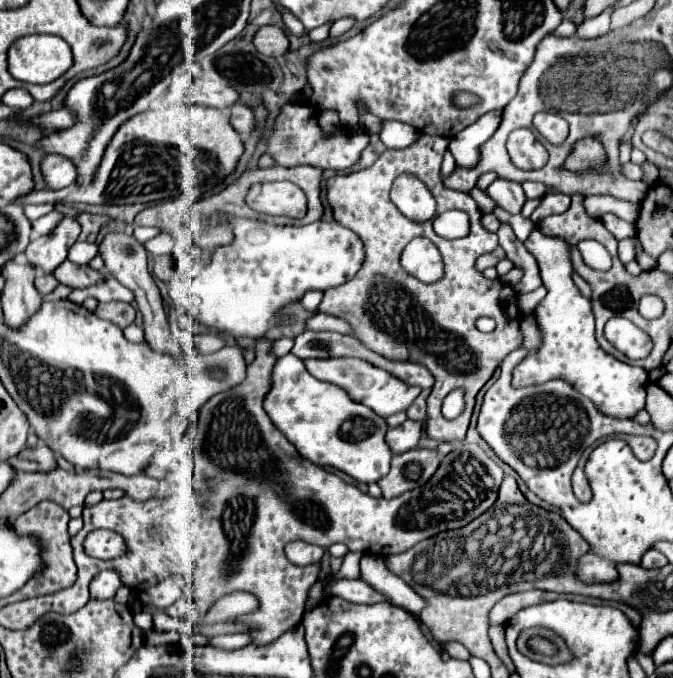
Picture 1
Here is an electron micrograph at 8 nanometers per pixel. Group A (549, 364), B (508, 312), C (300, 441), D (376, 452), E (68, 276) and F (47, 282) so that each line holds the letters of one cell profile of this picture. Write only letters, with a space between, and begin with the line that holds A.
A
B
C D
E
F

